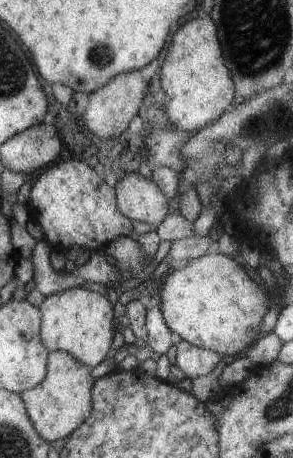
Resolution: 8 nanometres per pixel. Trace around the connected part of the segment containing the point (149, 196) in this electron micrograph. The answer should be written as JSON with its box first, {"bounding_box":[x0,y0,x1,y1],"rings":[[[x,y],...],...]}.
{"bounding_box":[115,172,167,225],"rings":[[[130,172],[115,182],[115,206],[125,218],[145,224],[158,225],[167,216],[167,198],[151,179]]]}

